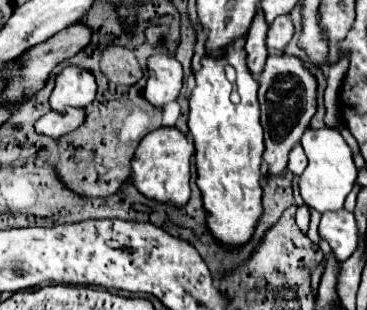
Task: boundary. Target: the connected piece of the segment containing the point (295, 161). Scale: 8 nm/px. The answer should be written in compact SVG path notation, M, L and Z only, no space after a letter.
M297 142L297 144L293 146L291 154L289 154L289 170L291 170L293 174L297 174L297 176L299 176L299 174L303 174L305 166L307 166L307 156L305 156L305 152L303 152L301 144Z

